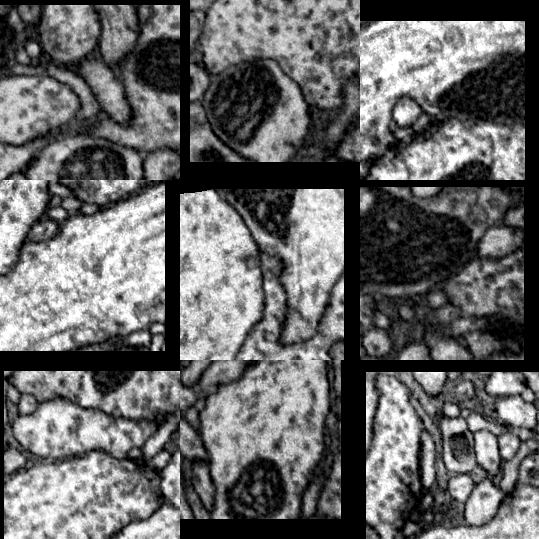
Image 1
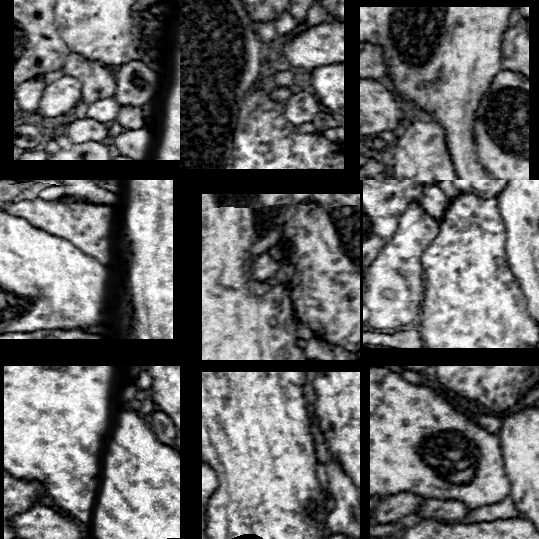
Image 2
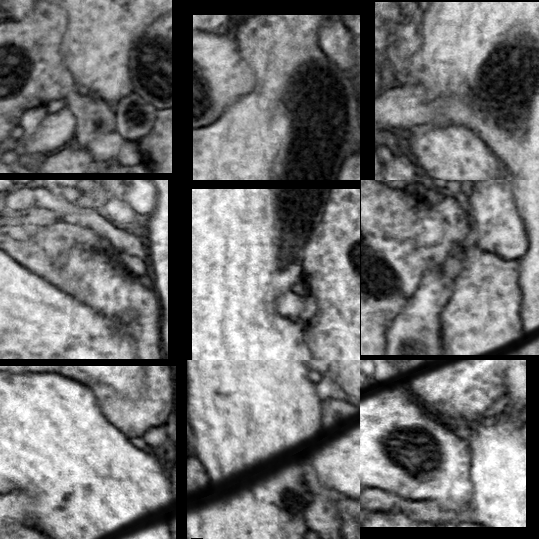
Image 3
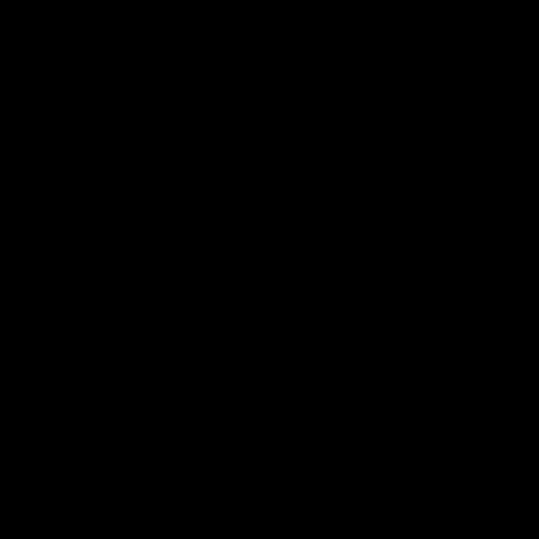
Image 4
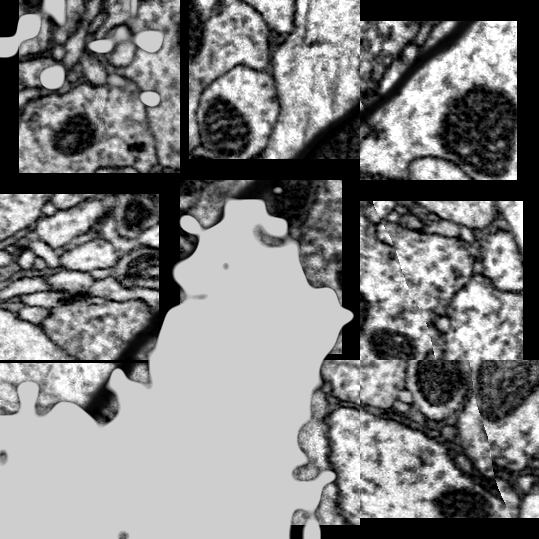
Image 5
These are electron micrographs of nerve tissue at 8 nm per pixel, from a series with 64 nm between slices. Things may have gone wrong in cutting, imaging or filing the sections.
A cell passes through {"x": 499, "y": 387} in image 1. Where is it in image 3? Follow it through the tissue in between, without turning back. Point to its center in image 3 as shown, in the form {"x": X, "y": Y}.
{"x": 31, "y": 120}

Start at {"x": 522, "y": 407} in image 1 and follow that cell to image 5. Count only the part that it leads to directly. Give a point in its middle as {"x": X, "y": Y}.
{"x": 67, "y": 225}

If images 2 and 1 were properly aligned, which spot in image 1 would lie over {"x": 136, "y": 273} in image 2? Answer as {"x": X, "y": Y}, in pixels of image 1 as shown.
{"x": 158, "y": 191}

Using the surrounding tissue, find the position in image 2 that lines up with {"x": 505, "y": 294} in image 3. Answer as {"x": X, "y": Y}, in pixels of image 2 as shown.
{"x": 488, "y": 233}

